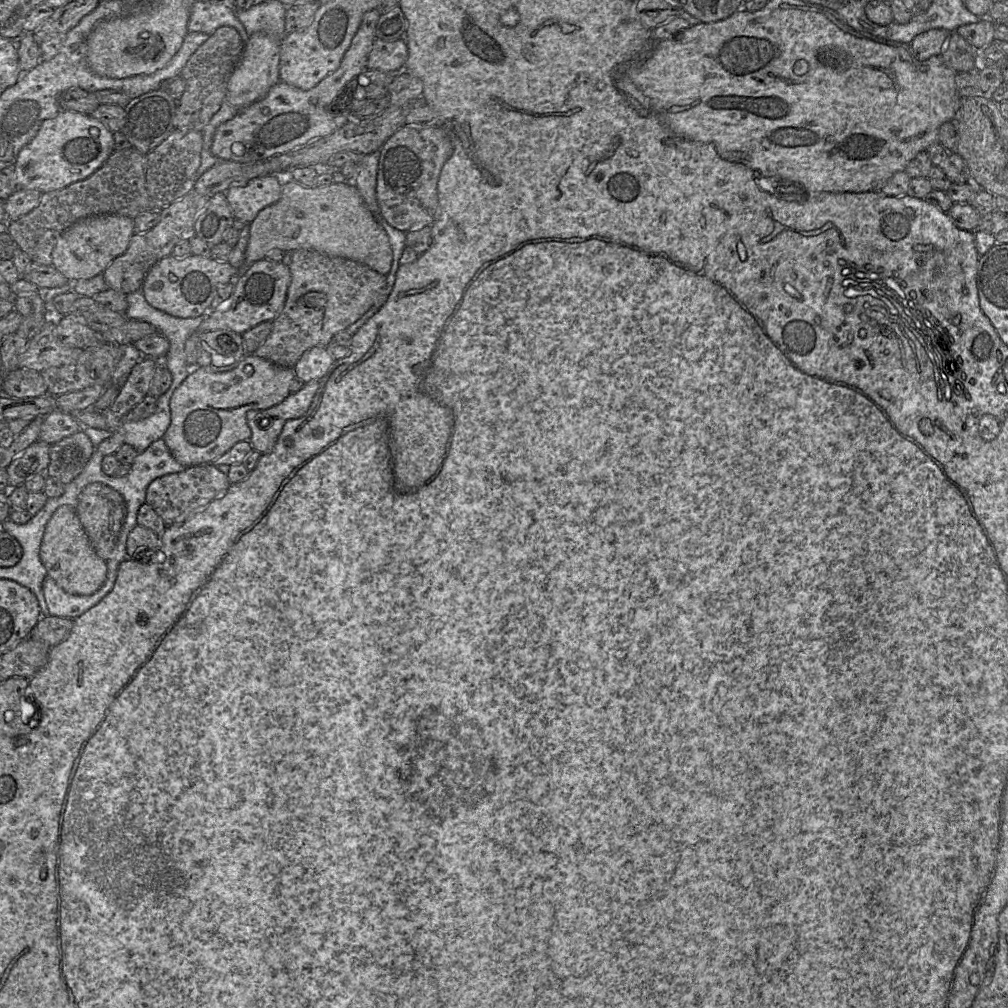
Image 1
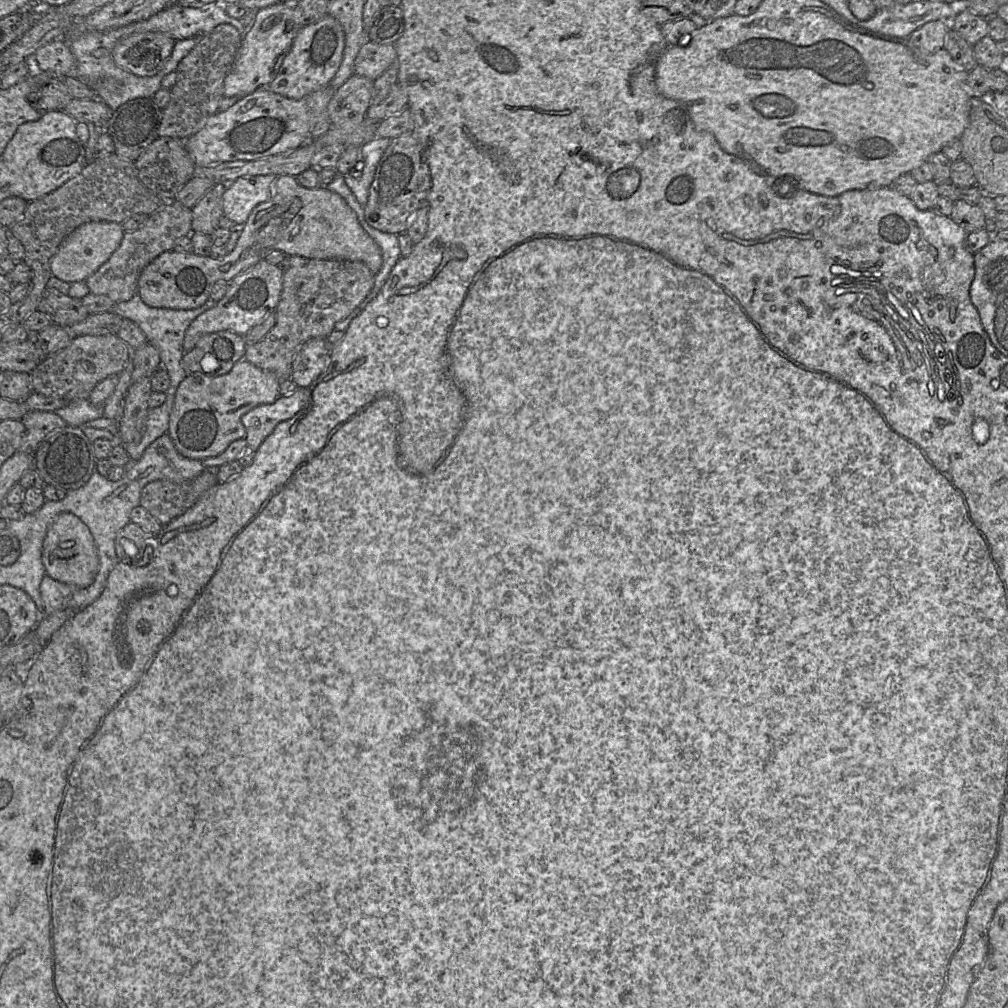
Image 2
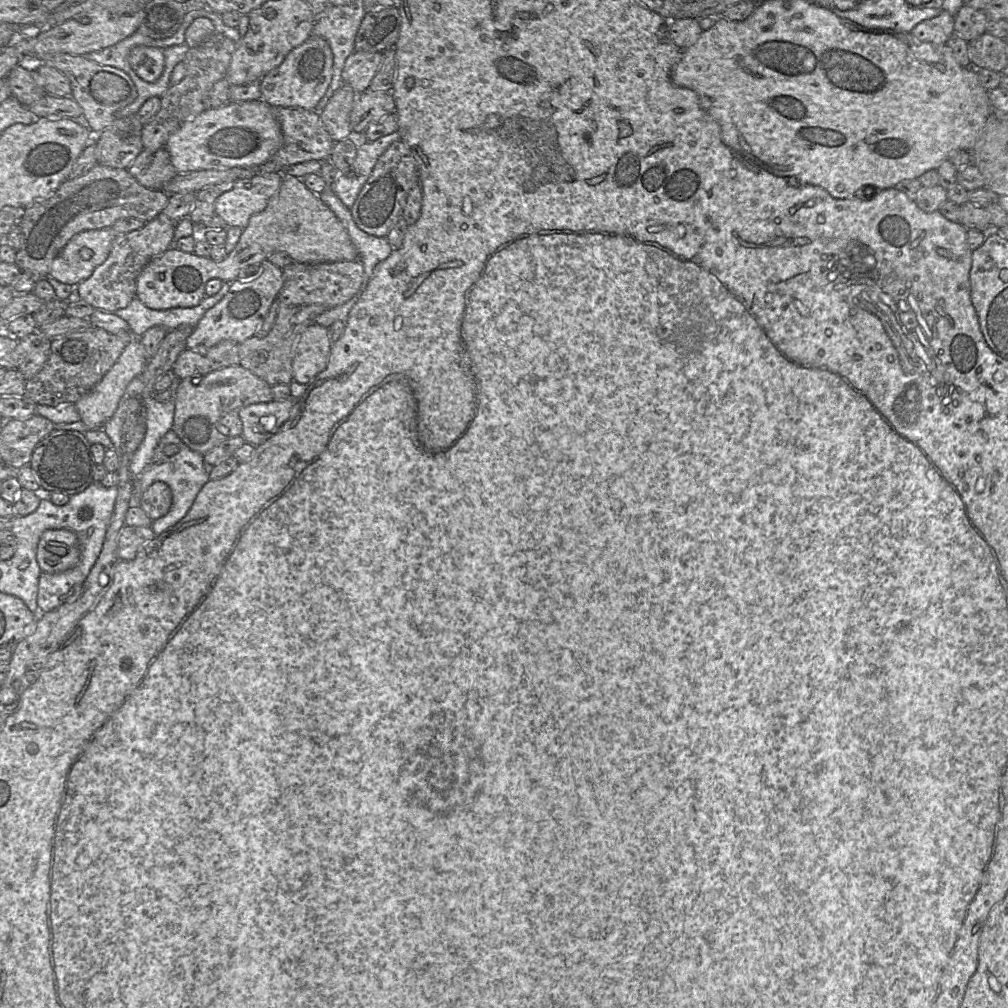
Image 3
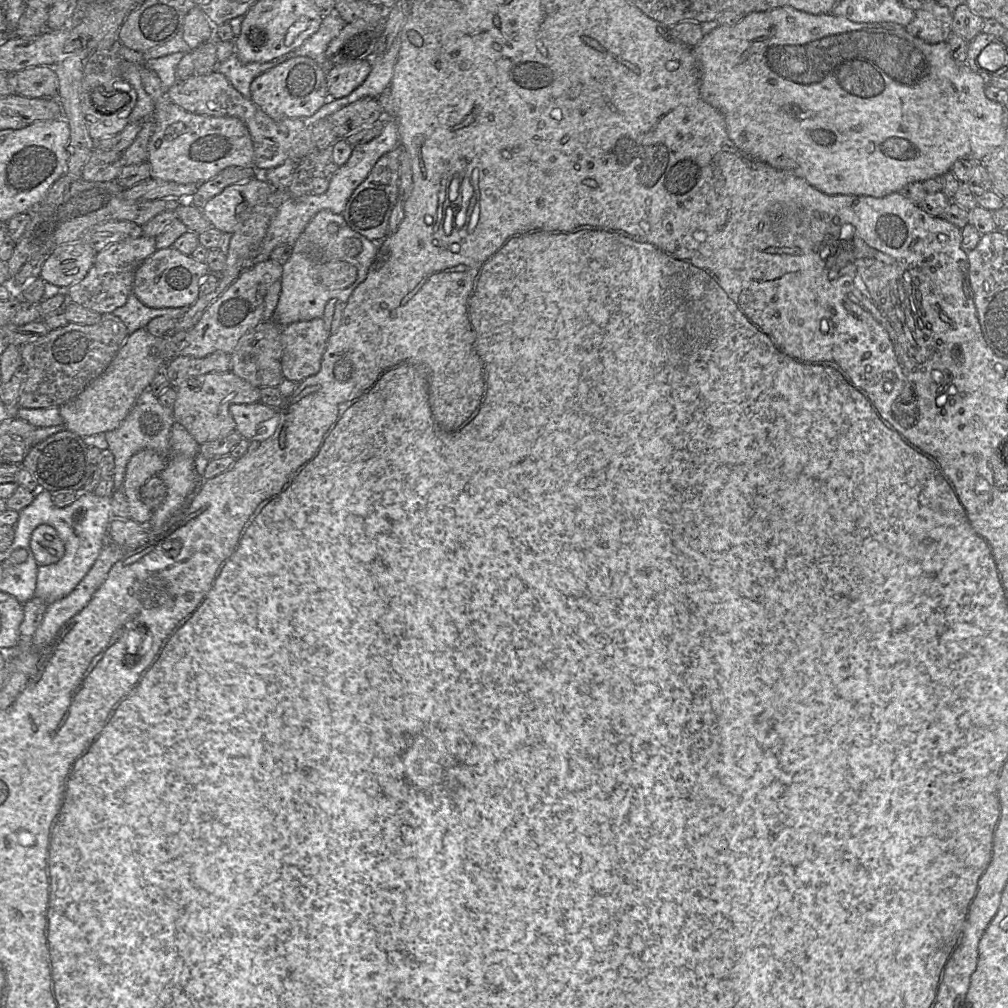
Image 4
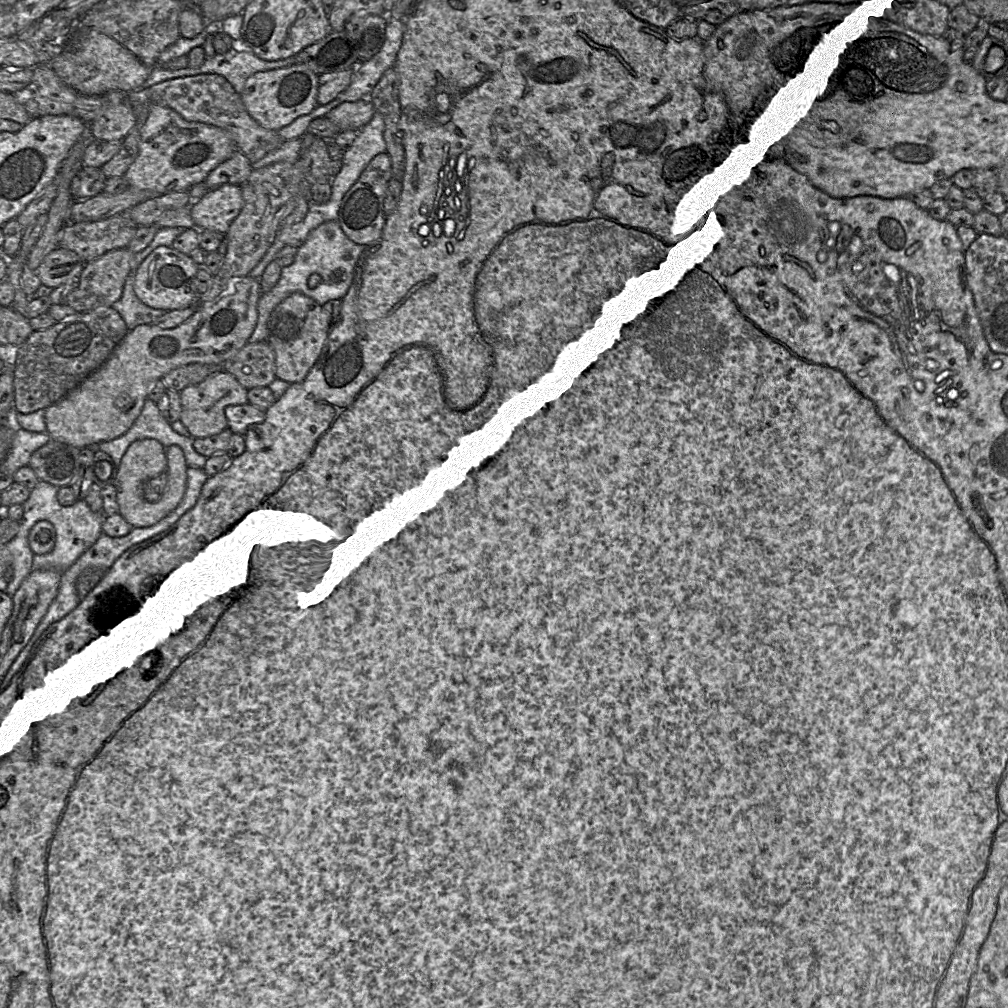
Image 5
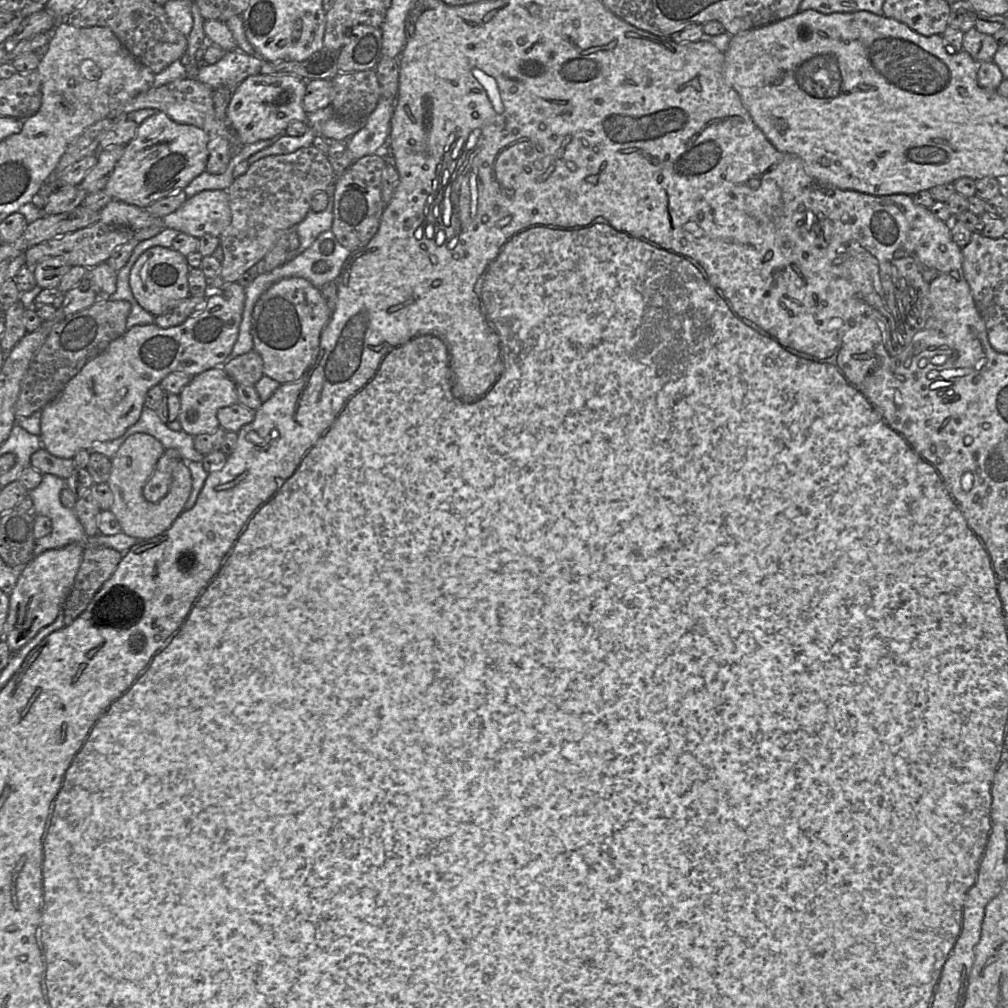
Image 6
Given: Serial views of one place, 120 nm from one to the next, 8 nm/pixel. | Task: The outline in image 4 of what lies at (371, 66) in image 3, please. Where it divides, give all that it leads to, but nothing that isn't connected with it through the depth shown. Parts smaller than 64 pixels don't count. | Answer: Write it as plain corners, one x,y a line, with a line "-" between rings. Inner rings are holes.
368,59
331,66
326,71
329,98
337,99
350,94
365,81
370,71
371,63

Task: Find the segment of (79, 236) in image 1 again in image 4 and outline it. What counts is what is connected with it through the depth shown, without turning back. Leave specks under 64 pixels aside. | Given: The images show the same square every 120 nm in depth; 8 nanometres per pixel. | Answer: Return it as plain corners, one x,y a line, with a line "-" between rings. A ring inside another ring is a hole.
84,242
61,245
48,256
39,278
45,283
69,288
87,275
96,254
97,252

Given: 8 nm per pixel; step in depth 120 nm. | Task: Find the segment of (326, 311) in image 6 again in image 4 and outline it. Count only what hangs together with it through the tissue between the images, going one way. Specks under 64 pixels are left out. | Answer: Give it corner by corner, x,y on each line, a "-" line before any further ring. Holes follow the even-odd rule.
321,317
292,322
283,327
283,377
300,382
315,375
320,369
329,335

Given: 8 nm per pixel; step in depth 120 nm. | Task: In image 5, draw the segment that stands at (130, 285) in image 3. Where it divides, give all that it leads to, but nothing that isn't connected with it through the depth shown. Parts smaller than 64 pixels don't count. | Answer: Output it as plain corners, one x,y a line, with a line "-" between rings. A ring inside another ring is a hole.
126,247
110,250
100,257
85,263
78,279
78,286
66,297
65,303
76,312
88,312
97,307
112,306
123,293
126,278
133,268
135,254

